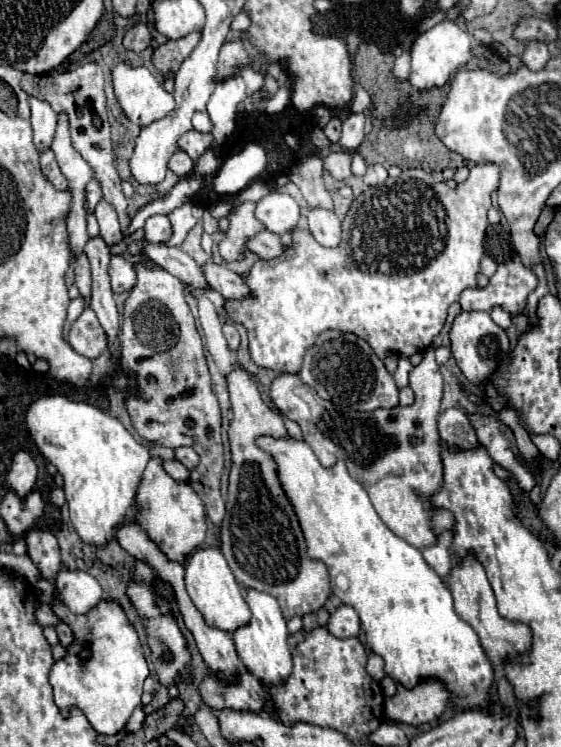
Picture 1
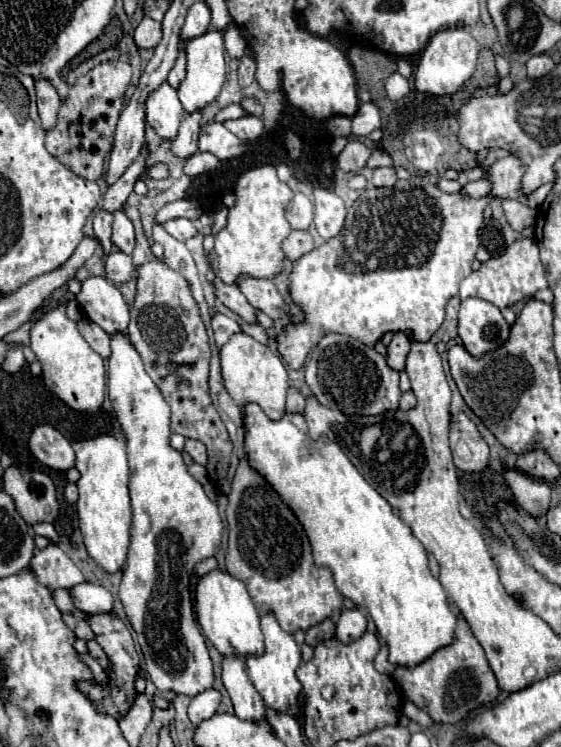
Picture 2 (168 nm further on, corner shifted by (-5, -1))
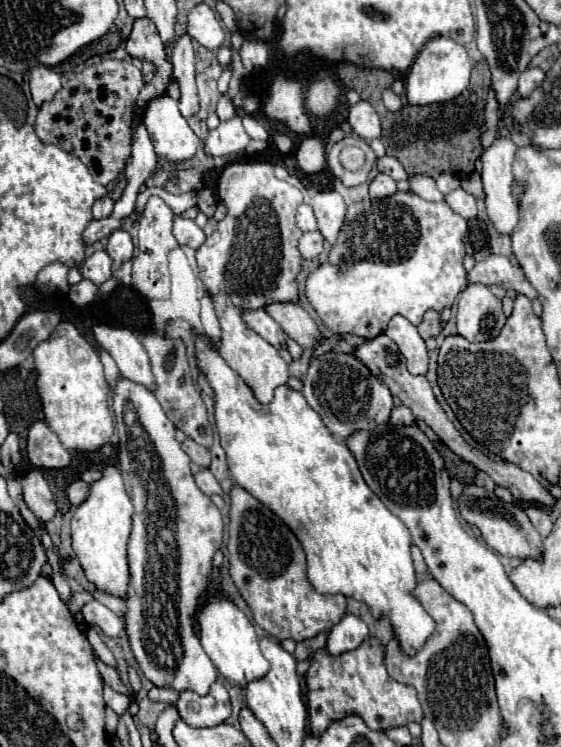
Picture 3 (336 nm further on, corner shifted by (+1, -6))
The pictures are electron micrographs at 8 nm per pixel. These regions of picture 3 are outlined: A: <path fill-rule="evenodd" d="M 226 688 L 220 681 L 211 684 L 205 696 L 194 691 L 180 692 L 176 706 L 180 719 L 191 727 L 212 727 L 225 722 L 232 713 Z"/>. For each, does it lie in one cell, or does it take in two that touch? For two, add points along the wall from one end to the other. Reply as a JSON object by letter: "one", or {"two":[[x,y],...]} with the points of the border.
{"A":"one"}

